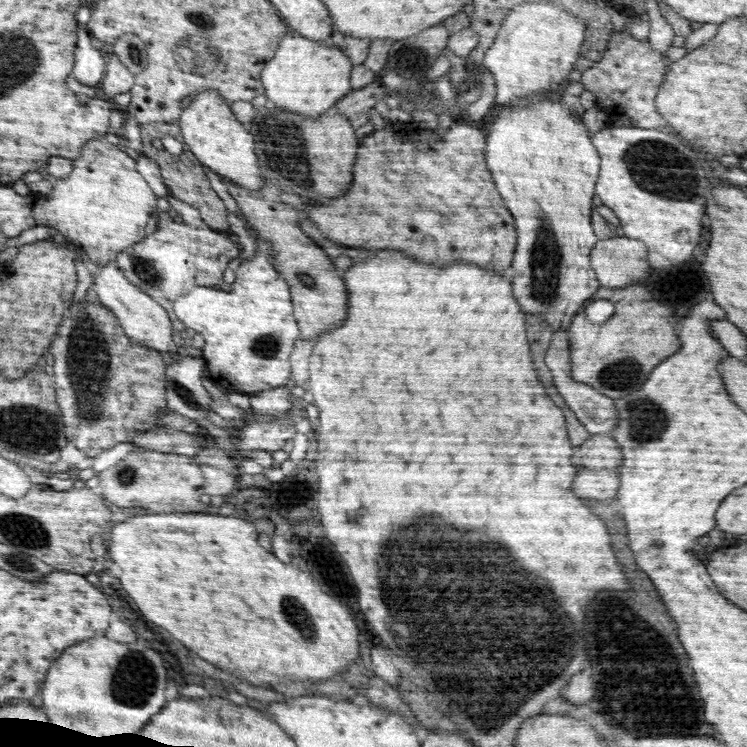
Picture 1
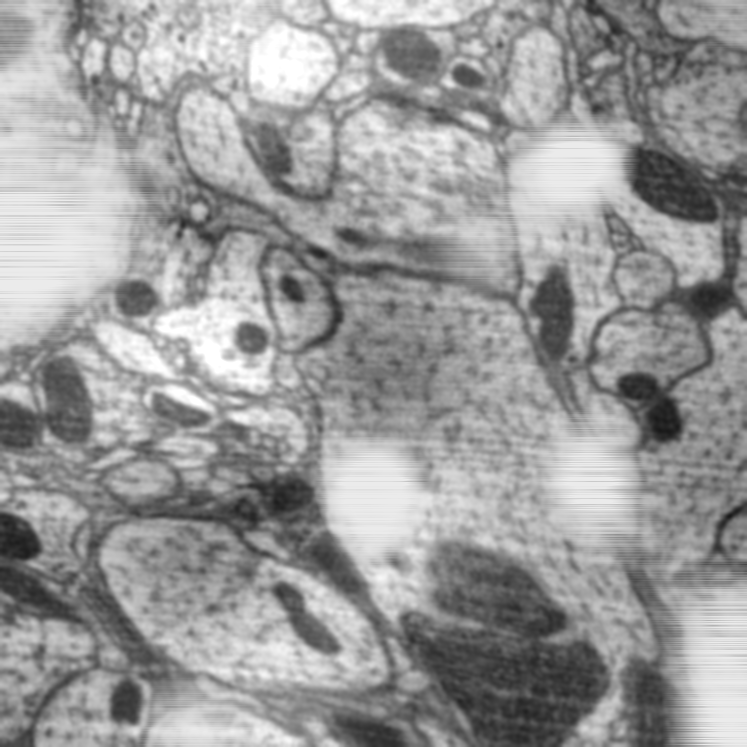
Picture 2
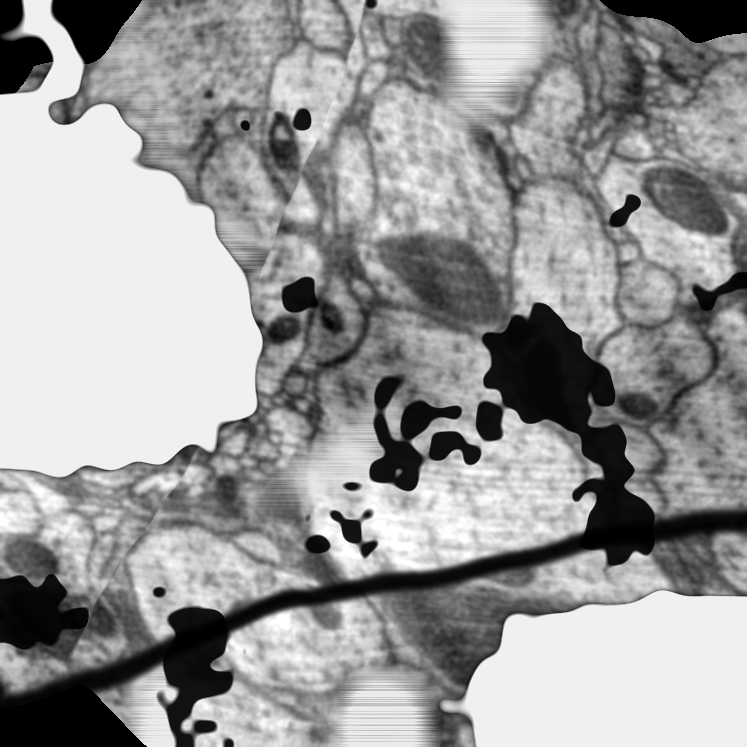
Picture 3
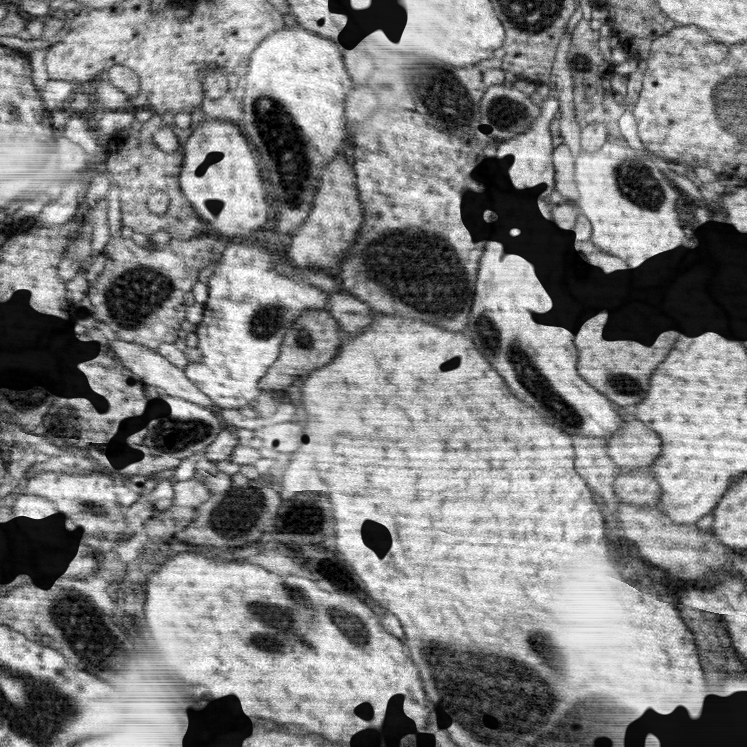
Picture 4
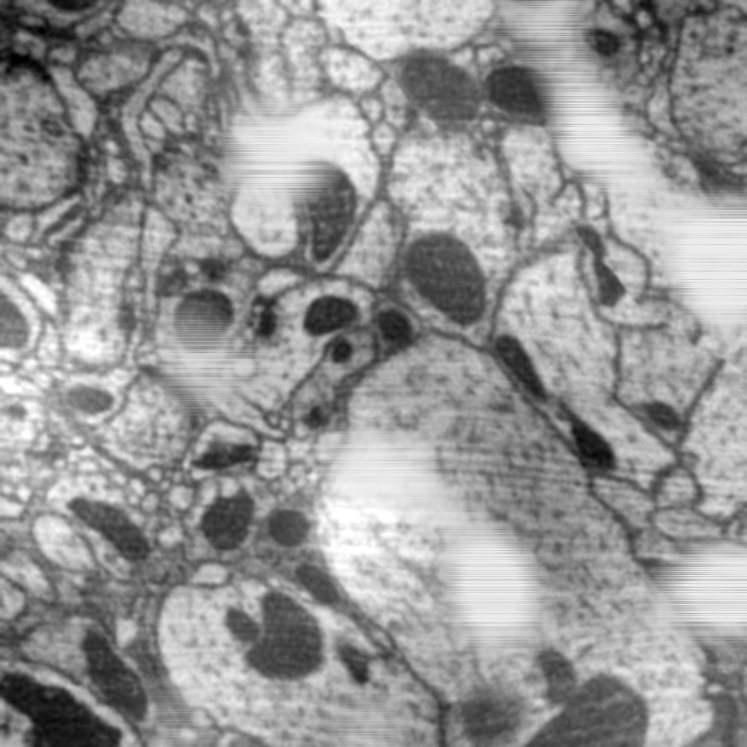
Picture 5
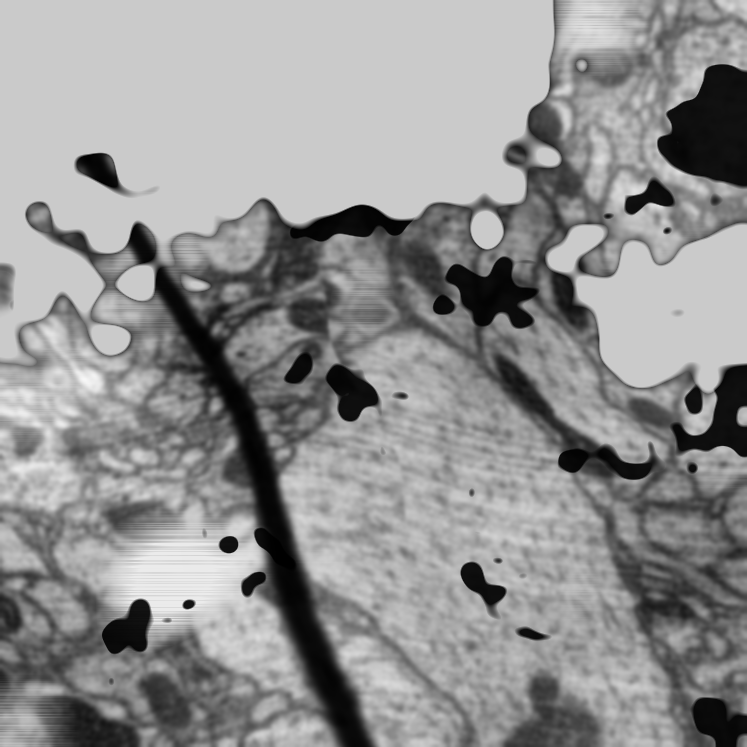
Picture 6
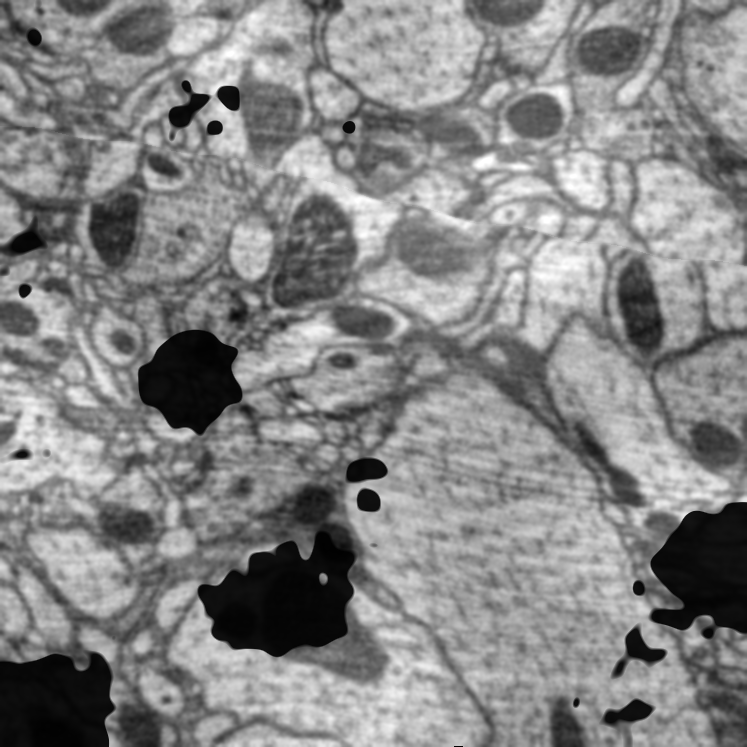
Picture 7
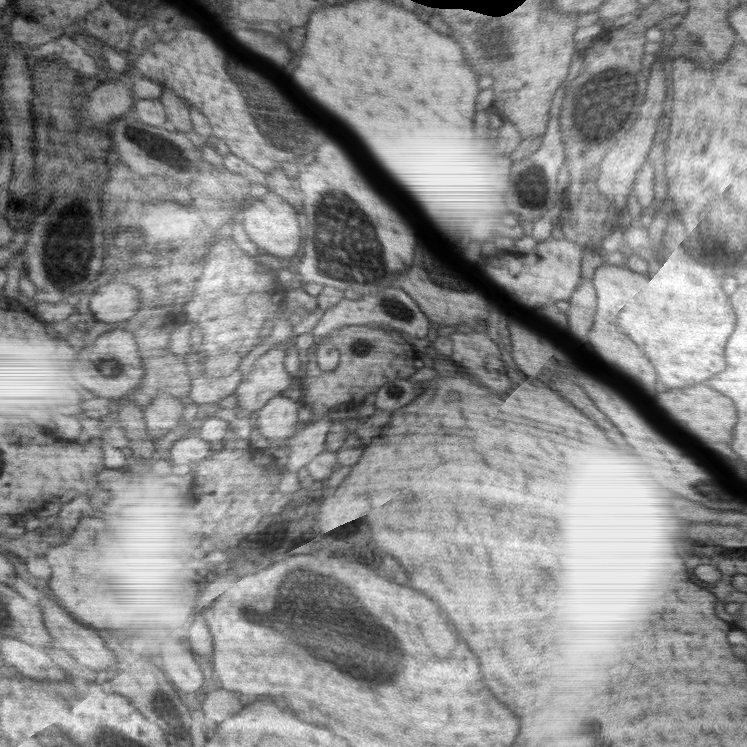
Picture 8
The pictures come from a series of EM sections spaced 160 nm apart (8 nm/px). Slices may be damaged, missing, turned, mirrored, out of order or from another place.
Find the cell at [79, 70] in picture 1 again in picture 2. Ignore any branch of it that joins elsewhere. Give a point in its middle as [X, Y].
[94, 57]

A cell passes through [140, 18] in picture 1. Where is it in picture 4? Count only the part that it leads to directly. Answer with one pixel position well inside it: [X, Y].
[217, 15]

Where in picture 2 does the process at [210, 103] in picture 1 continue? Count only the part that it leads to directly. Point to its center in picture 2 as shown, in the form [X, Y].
[428, 197]

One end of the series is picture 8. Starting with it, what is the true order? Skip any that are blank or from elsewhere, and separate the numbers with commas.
8, 7, 6, 5, 4, 3, 2, 1

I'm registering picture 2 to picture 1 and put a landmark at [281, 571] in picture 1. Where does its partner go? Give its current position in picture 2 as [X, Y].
[279, 567]

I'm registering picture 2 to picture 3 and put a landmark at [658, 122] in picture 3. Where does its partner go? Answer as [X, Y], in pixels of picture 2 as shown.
[638, 113]

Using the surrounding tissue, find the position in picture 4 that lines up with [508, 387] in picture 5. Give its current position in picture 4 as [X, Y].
[492, 384]

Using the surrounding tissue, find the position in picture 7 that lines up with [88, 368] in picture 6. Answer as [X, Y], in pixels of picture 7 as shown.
[89, 350]

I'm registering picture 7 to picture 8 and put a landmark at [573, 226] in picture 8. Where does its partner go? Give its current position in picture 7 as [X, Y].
[604, 143]

